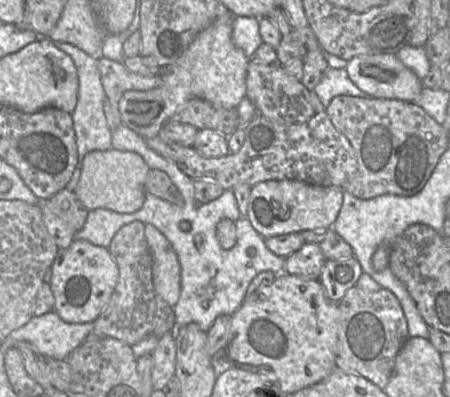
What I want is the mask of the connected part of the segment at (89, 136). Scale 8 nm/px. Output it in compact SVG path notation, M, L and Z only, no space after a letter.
M53 42L57 48L68 54L77 69L79 88L78 101L71 112L75 131L78 160L70 181L67 183L68 190L74 190L81 176L83 160L86 154L95 150L108 150L111 148L112 131L109 129L104 114L104 102L106 99L101 75L98 67L98 59L90 56L80 48L66 42Z

